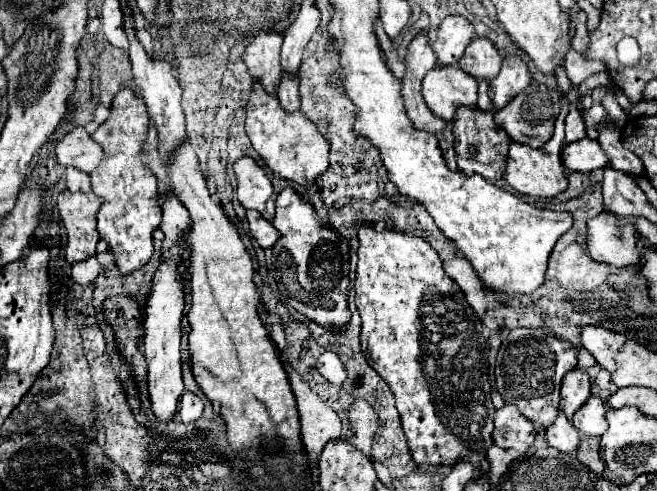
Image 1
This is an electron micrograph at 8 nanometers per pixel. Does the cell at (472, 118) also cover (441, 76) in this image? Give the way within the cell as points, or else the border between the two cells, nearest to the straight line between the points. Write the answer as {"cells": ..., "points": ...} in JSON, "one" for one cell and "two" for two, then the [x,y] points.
{"cells":"two","points":[[452,122],[454,122],[457,110],[459,110],[461,106],[470,107],[470,109],[477,108]]}

